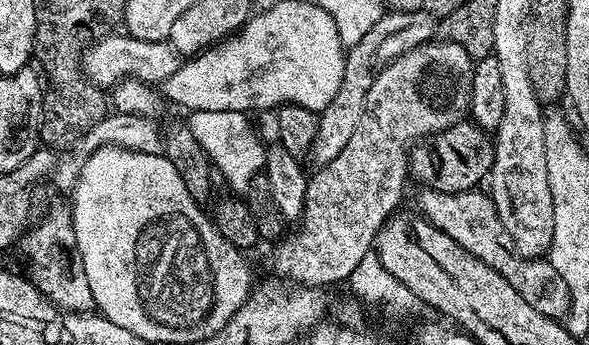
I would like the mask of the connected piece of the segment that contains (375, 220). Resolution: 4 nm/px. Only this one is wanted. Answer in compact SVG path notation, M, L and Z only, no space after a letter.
M432 40L426 42L424 46L413 48L409 52L405 52L397 60L390 62L383 71L377 76L377 80L373 80L373 88L369 88L369 96L365 104L365 112L361 116L361 124L357 124L357 129L353 131L353 136L349 140L349 144L345 144L345 148L341 148L341 153L333 156L333 160L329 160L329 164L318 167L314 173L307 179L307 191L305 192L305 208L303 216L297 223L299 231L296 234L288 233L286 237L278 243L279 246L275 250L275 270L280 279L286 280L291 284L300 286L309 286L312 288L324 288L323 286L331 286L334 282L346 283L353 268L364 259L365 254L373 249L375 245L375 237L379 235L379 229L383 227L384 222L396 213L395 210L399 206L399 201L403 198L403 185L409 182L408 173L408 155L412 147L416 144L430 139L432 136L439 134L445 129L451 129L457 123L464 121L468 117L471 109L471 81L473 80L473 58L468 54L465 48L461 48L457 42L448 42L446 40Z

